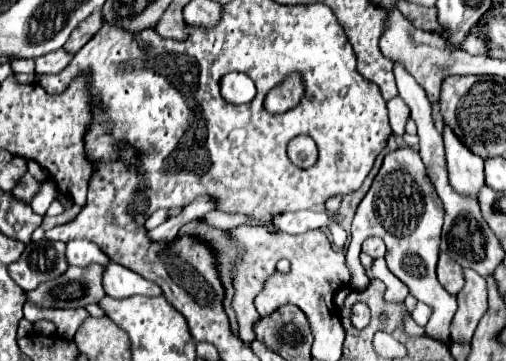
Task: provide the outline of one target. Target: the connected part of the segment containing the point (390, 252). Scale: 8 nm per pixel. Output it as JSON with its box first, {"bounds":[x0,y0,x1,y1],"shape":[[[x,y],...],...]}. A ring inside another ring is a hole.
{"bounds":[346,146,456,340],"shape":[[[406,146],[396,148],[384,156],[382,168],[376,174],[368,194],[360,202],[356,216],[352,220],[352,240],[346,252],[346,262],[352,270],[350,286],[354,290],[362,290],[360,278],[360,246],[366,238],[378,236],[386,242],[386,262],[392,274],[396,274],[408,288],[414,298],[434,308],[430,322],[426,324],[426,334],[436,340],[450,338],[450,322],[456,314],[456,296],[448,294],[438,278],[436,278],[436,262],[440,252],[440,232],[442,232],[442,202],[438,202],[438,194],[426,174],[424,162],[418,150]]]}

